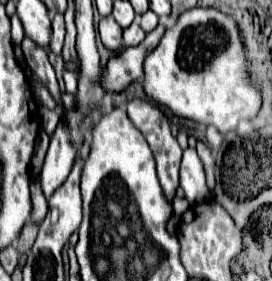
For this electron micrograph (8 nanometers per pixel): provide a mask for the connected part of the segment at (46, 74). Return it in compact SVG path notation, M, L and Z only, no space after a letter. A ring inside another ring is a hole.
M23 38L21 42L21 48L23 48L23 54L25 54L25 60L27 60L27 66L33 70L33 74L49 88L51 96L55 98L59 110L61 110L61 120L65 120L65 108L61 104L61 91L57 78L55 78L55 70L53 66L49 64L47 60L47 50L37 46L31 38Z

